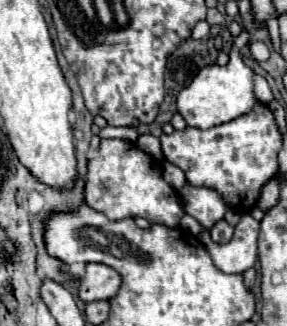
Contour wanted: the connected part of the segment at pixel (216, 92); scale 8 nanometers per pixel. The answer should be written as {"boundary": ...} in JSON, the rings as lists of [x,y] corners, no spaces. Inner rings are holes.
{"boundary":[[[242,29],[240,35],[233,40],[230,51],[230,61],[228,65],[206,65],[198,71],[198,75],[192,79],[192,85],[184,87],[178,97],[176,97],[176,109],[184,117],[184,121],[190,127],[200,127],[200,129],[210,129],[214,125],[222,125],[226,121],[232,121],[248,111],[252,111],[256,103],[254,95],[254,71],[240,59],[239,50],[248,44],[251,34]]]}

